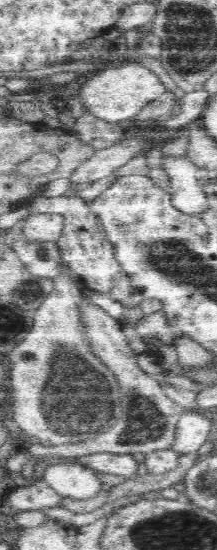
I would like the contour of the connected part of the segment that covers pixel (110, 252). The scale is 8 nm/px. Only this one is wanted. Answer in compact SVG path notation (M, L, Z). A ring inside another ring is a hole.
M44 196L33 197L32 199L23 202L23 206L29 202L27 209L33 213L59 213L63 215L64 227L61 236L56 240L60 253L63 254L62 260L68 264L71 272L80 281L82 287L89 290L95 290L99 294L107 294L113 300L121 301L123 298L131 295L131 278L121 268L121 265L114 258L114 249L111 242L107 238L103 225L100 223L98 217L94 214L89 206L89 202L83 200L81 197L60 197L47 198Z

